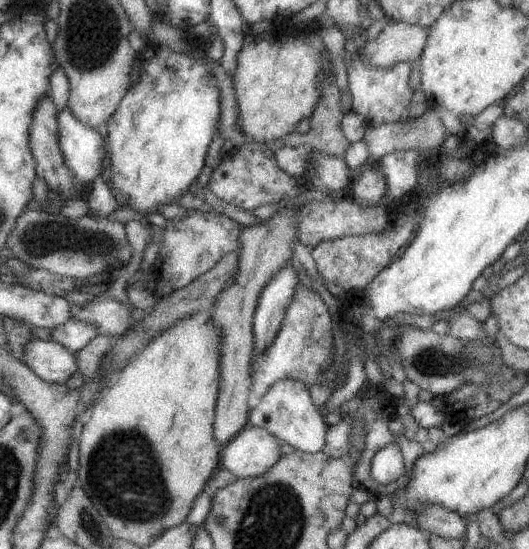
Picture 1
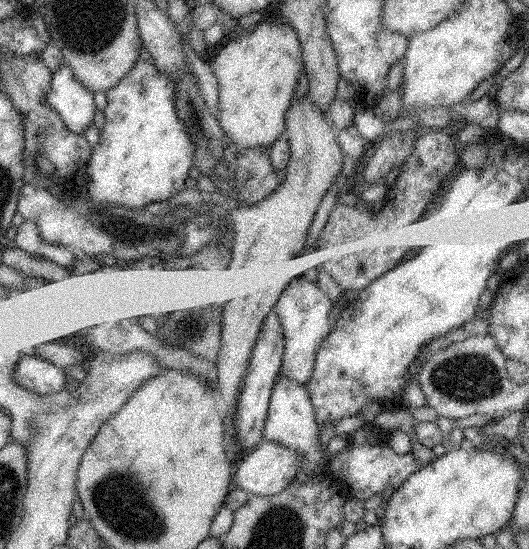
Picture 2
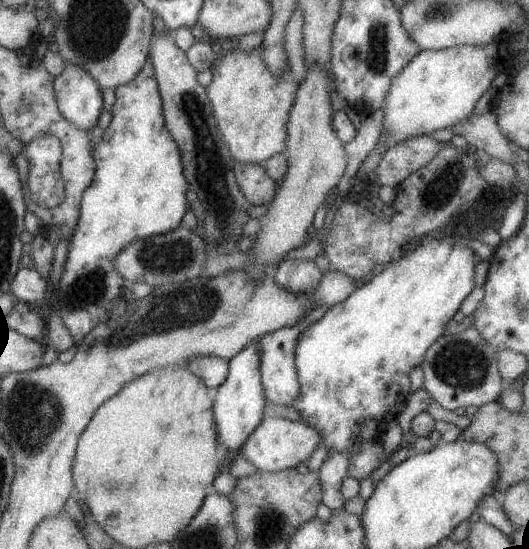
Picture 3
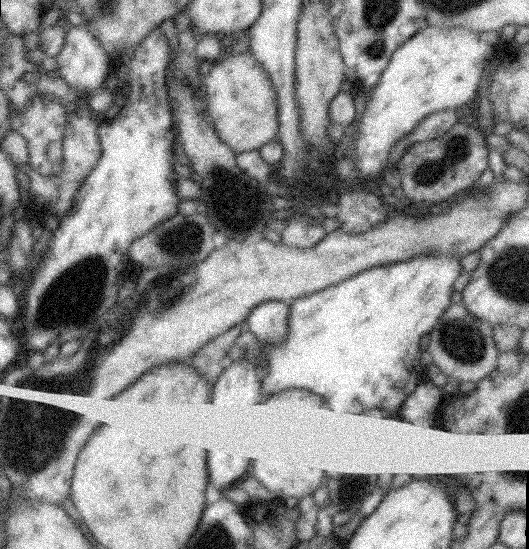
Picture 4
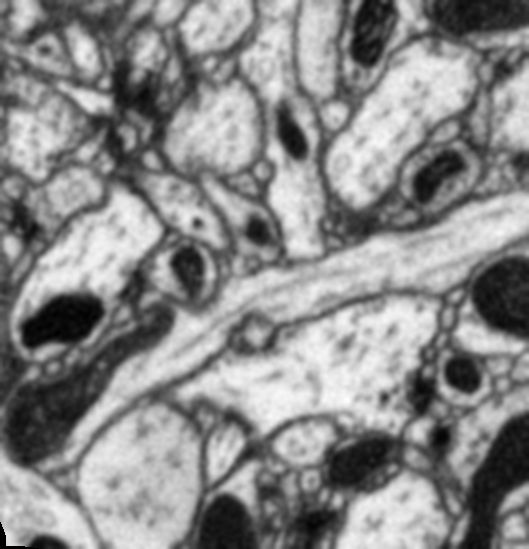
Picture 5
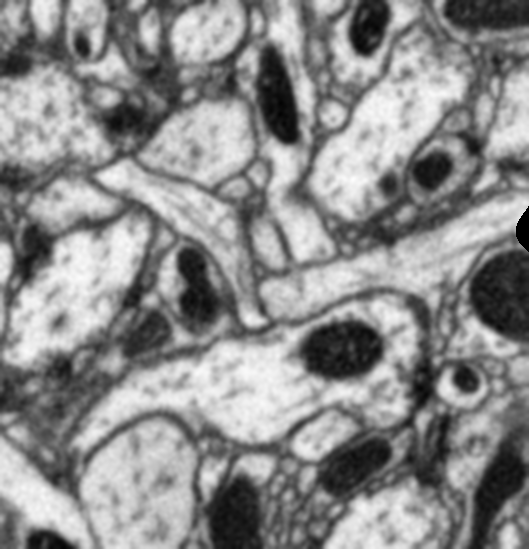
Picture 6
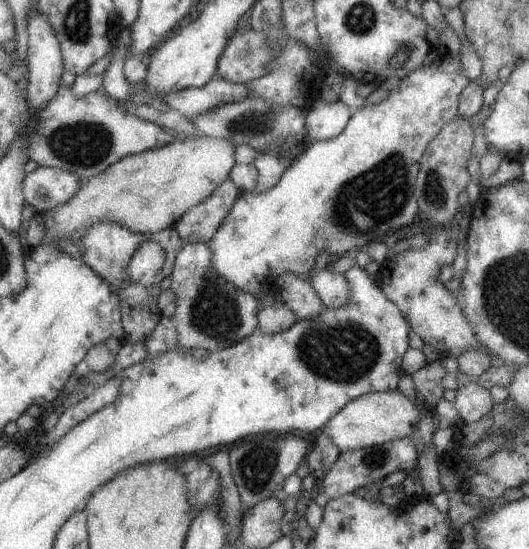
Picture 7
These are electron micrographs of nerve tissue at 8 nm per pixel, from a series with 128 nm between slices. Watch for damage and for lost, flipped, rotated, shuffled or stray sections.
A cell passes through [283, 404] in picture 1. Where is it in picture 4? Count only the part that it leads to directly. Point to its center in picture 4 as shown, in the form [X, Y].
[269, 321]

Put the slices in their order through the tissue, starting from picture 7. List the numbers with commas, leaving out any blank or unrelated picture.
7, 6, 5, 4, 3, 2, 1

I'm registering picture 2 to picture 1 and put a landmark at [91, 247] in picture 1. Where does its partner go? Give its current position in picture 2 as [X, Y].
[85, 223]

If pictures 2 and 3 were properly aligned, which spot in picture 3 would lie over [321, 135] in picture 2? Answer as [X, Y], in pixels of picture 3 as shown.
[324, 146]

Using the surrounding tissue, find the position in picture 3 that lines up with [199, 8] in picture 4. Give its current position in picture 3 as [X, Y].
[198, 20]

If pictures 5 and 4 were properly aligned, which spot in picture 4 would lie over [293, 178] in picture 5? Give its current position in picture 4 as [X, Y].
[295, 161]

